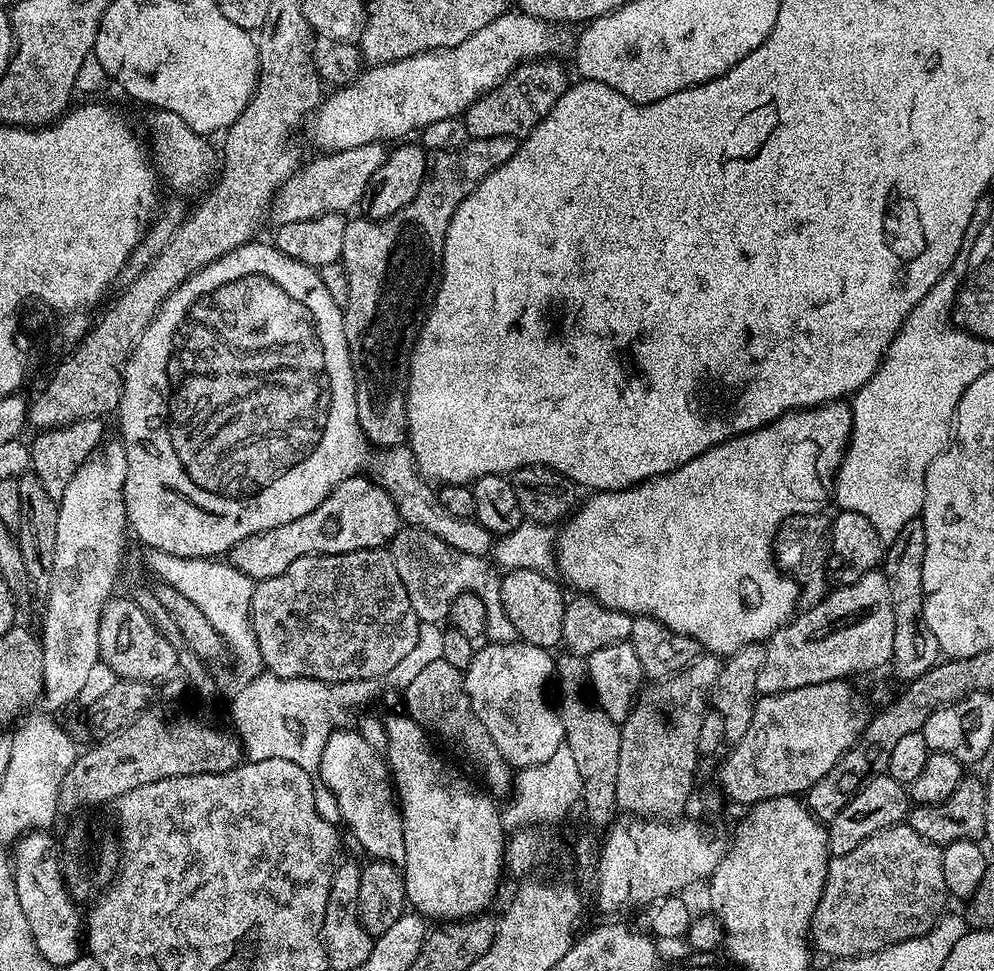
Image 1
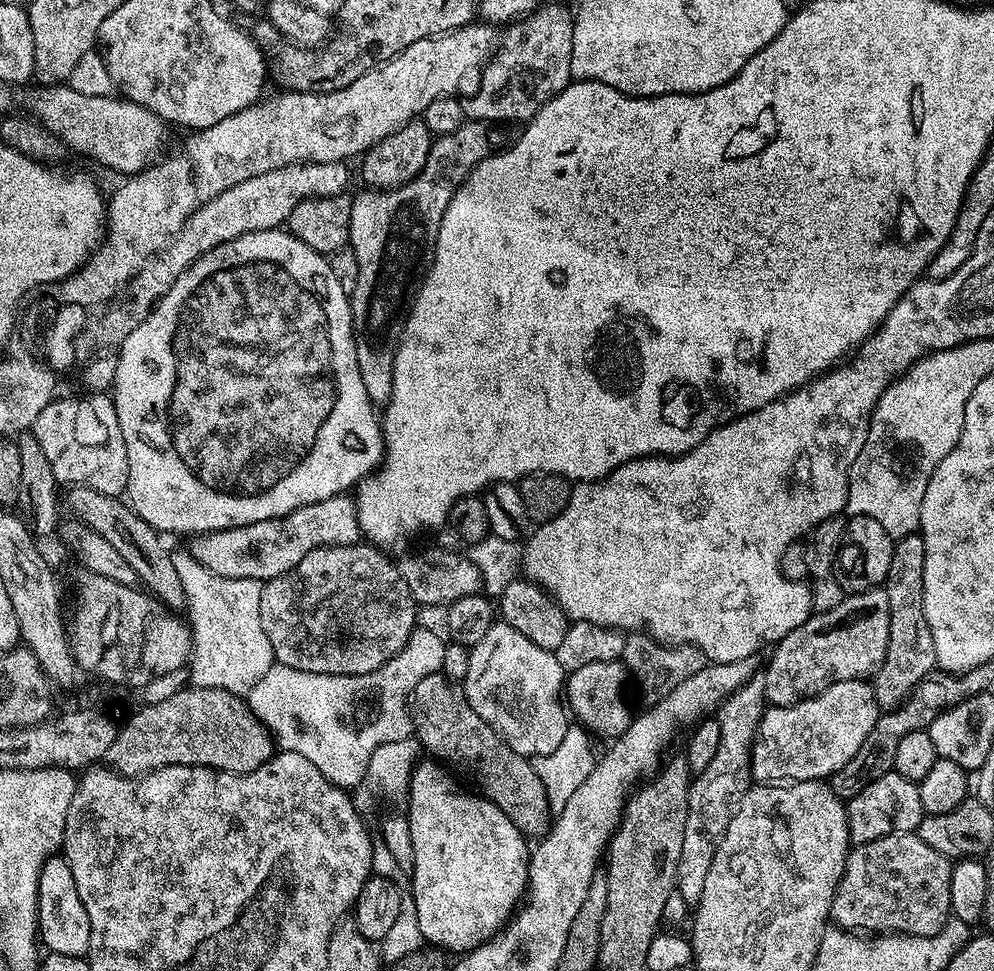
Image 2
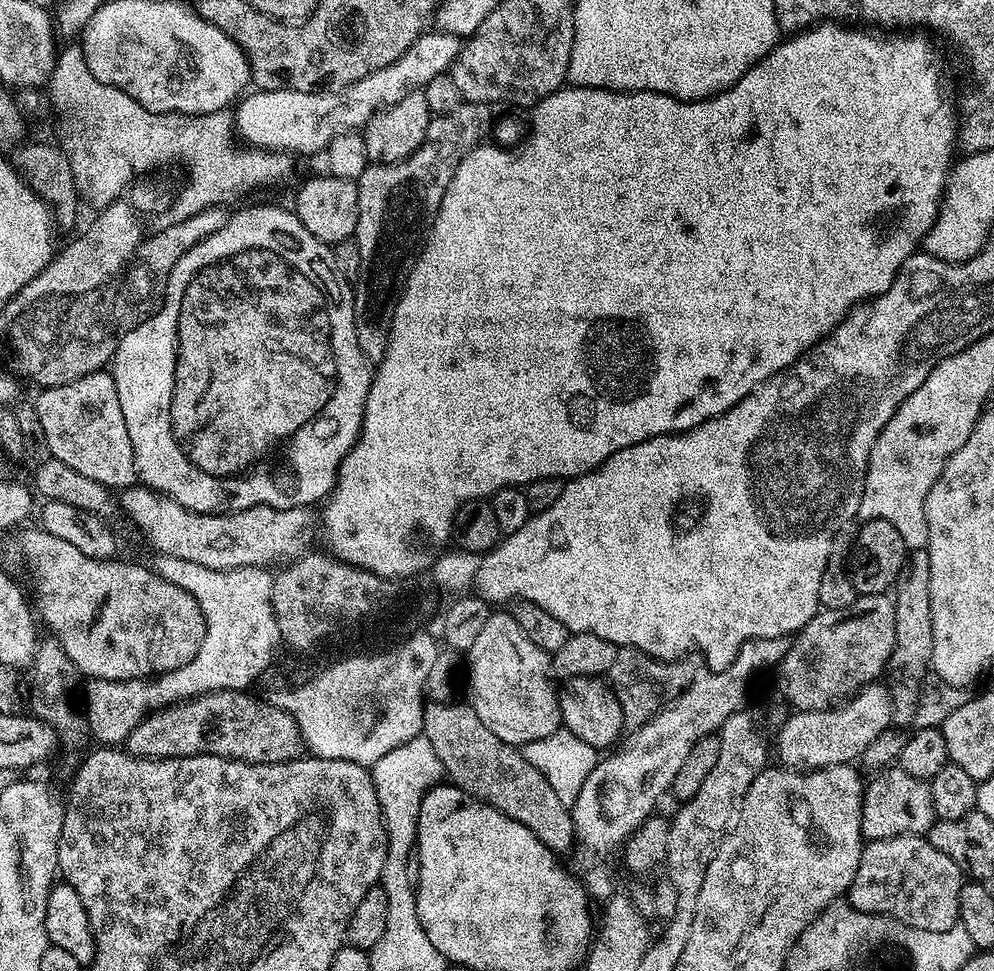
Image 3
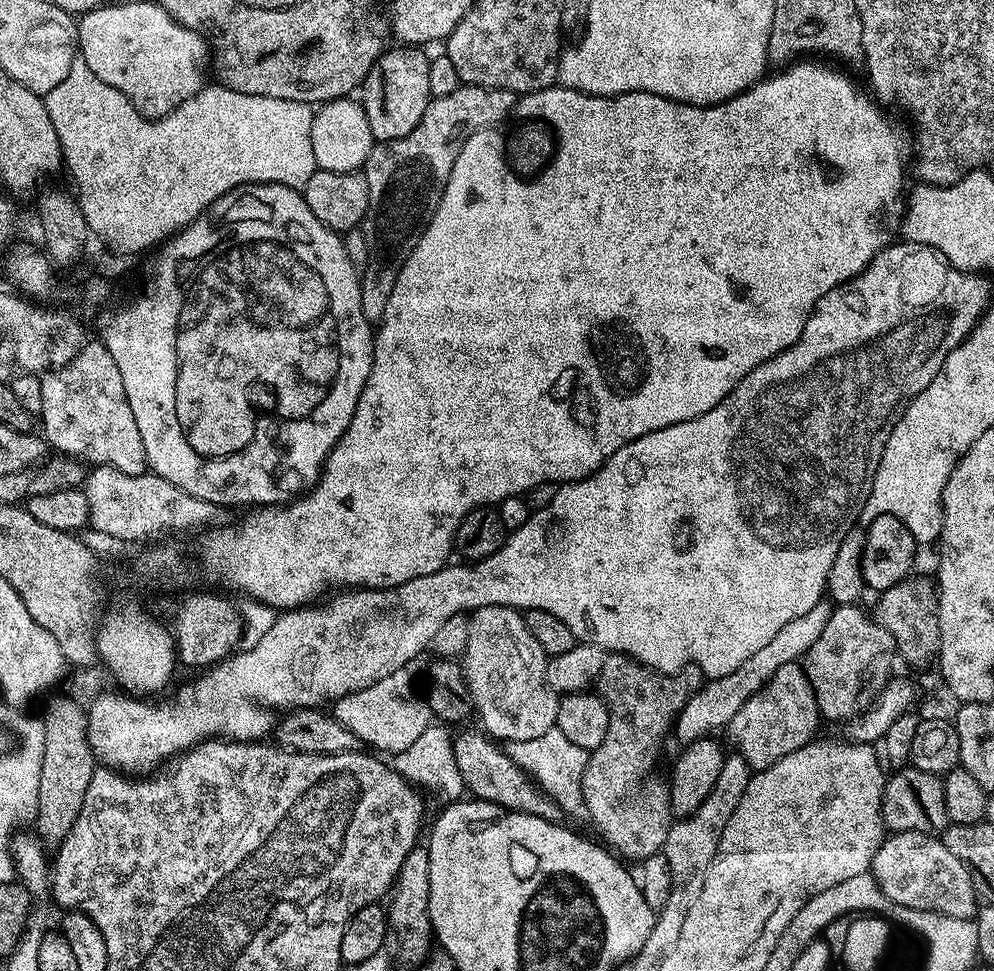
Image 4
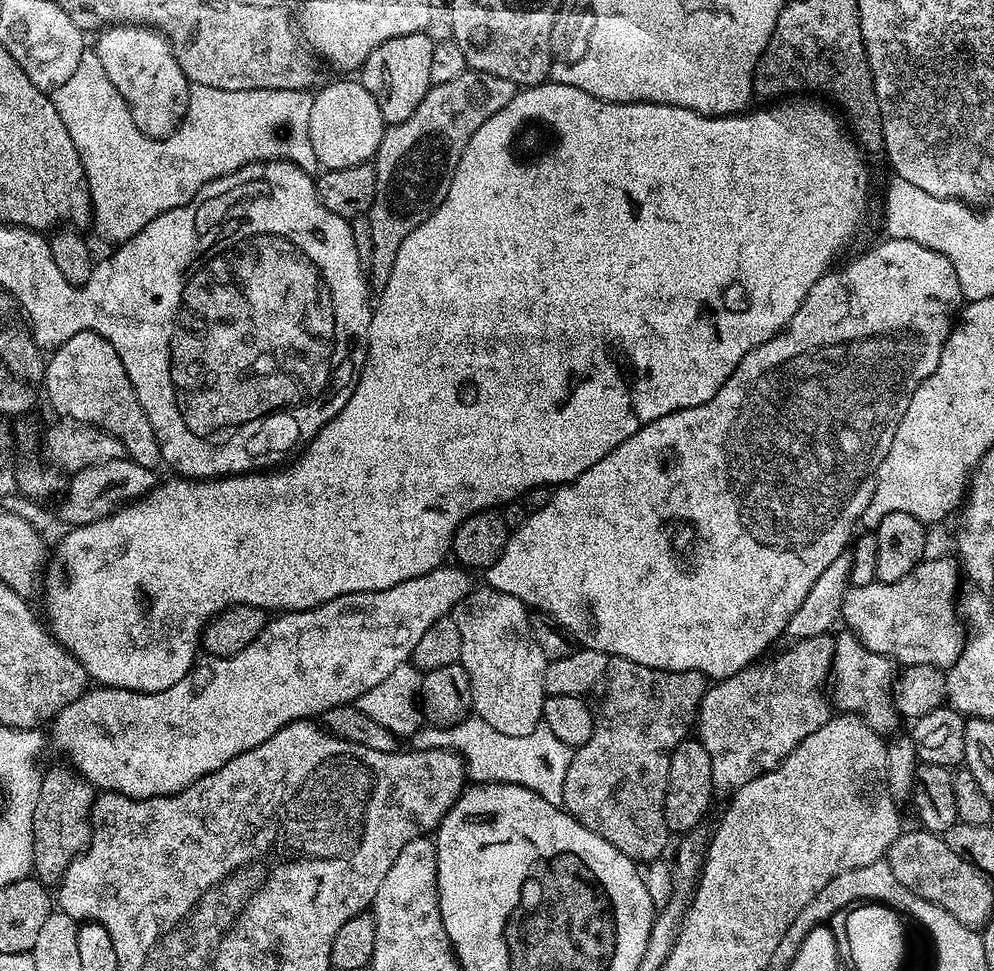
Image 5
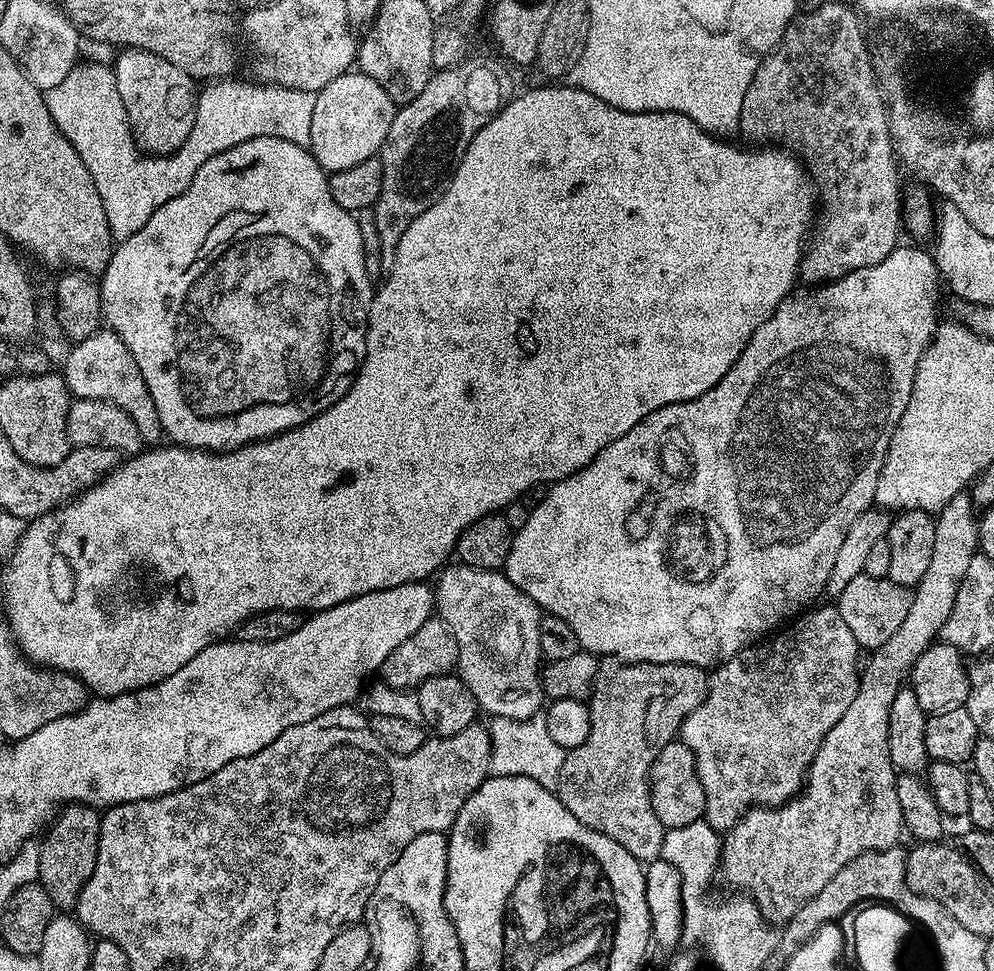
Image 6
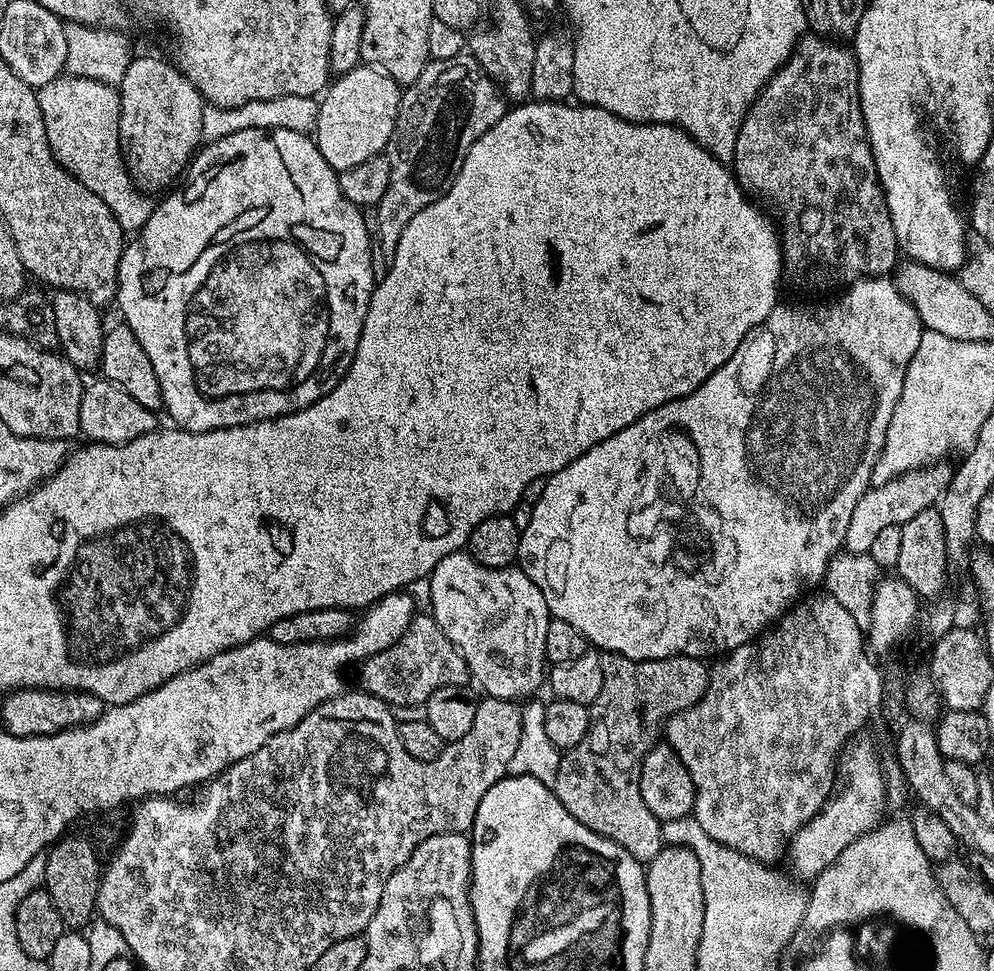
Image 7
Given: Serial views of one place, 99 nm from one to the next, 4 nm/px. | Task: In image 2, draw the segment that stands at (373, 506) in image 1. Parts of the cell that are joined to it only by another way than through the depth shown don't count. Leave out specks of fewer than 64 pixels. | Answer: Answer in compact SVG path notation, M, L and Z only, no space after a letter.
M341 494L334 498L326 498L322 502L314 502L310 506L302 506L290 514L270 518L266 522L250 522L250 526L234 526L191 537L190 553L202 566L206 566L206 570L210 570L210 574L218 574L222 578L250 578L263 582L278 578L294 566L298 566L298 562L302 562L302 558L310 554L310 550L355 544L361 536L360 514L356 510L356 501L351 495Z

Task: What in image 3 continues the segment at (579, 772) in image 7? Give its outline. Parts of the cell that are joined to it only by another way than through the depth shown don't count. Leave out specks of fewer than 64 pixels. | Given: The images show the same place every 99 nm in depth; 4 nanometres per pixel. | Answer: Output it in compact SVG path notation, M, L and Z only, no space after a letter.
M617 647L616 657L606 679L618 698L618 706L622 706L625 729L638 729L654 719L657 712L665 704L675 700L705 668L704 657L699 652L690 652L678 660L659 660L637 648Z

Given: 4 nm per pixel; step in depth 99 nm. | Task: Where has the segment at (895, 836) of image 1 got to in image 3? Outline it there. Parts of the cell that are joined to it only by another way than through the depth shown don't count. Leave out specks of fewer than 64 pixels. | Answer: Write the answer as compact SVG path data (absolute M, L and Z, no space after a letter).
M899 836L885 840L870 840L865 843L862 858L858 862L858 874L854 874L854 882L846 893L847 903L859 912L877 912L880 916L889 916L906 926L914 926L918 930L950 930L960 922L958 896L962 894L962 886L966 877L954 858L946 858L942 850L934 850L934 846L924 836Z

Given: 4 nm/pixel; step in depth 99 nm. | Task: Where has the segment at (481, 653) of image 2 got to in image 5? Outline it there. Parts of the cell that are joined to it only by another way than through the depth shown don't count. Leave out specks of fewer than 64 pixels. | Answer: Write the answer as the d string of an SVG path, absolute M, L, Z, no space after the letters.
M487 586L473 587L454 609L462 638L458 662L470 678L475 715L490 722L494 730L511 736L530 734L541 727L544 718L546 661L528 631L529 615L529 609L514 594L502 594Z

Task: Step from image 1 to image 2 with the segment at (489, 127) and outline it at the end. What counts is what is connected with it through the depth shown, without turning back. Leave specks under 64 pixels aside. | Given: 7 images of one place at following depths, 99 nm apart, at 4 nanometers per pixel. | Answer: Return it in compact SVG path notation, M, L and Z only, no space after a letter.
M541 3L530 15L521 16L512 21L503 29L496 45L496 51L492 53L487 64L483 65L479 73L480 85L476 93L469 100L463 101L464 115L470 120L482 120L485 122L512 122L508 120L520 120L527 122L550 102L550 98L562 91L568 84L573 83L574 77L570 70L570 58L574 50L574 16L567 12L560 4Z

